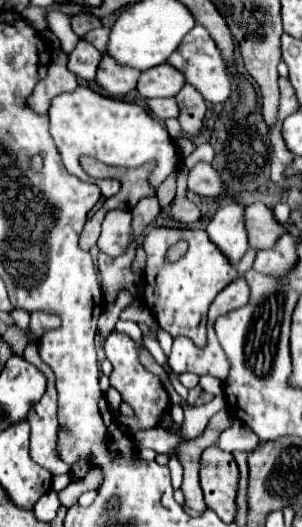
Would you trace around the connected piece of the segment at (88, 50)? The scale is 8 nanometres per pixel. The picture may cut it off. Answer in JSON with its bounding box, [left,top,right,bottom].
[68,39,102,81]

